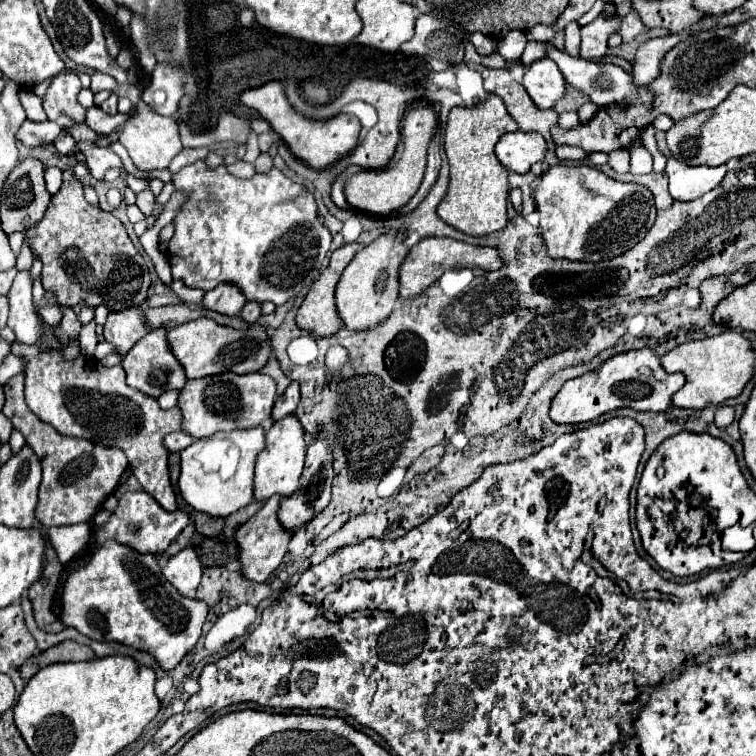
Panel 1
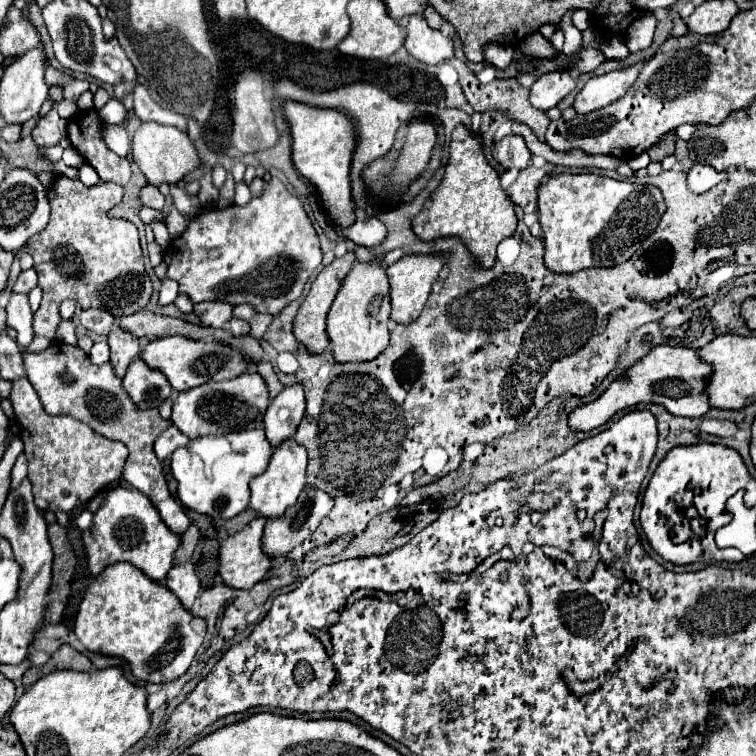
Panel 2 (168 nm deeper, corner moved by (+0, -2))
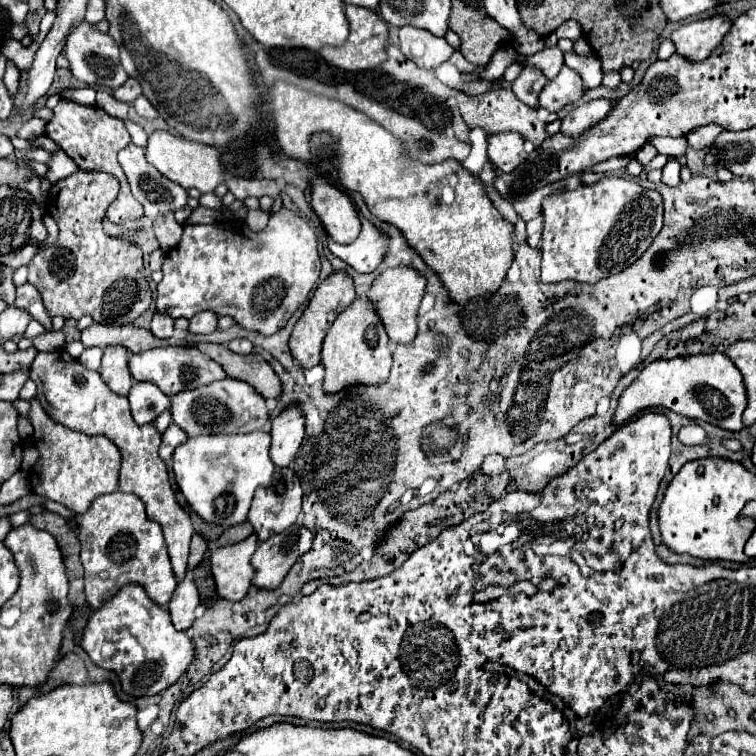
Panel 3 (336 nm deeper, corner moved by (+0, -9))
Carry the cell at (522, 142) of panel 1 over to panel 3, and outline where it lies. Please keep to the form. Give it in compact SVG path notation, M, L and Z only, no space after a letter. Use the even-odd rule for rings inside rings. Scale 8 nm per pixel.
M499 133L499 135L489 135L487 137L487 151L491 163L501 169L503 173L513 171L519 167L525 159L527 153L523 149L525 139L519 133Z

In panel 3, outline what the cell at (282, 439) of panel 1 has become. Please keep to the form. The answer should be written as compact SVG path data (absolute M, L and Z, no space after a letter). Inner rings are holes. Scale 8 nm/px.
M277 467L269 489L257 489L249 511L249 523L253 525L259 541L269 539L291 527L301 513L303 489L291 467Z

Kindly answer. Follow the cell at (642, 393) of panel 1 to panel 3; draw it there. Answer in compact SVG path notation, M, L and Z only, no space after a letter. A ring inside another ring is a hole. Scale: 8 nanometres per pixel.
M705 353L693 357L675 357L671 361L659 359L647 365L641 375L625 389L619 399L613 425L625 423L629 417L641 411L641 407L667 407L689 419L707 421L727 431L741 431L743 411L747 407L747 391L743 387L743 377L735 363L727 359L725 353Z

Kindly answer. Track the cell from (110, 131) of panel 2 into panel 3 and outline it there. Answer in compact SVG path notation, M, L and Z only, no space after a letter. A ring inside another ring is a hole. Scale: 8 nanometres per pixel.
M133 143L127 145L125 149L119 151L119 163L127 175L127 181L129 181L129 187L133 191L135 199L143 205L145 217L149 217L151 221L157 219L159 215L167 215L169 211L177 211L177 209L187 207L187 199L189 199L187 191L183 187L179 187L177 183L171 183L163 175L159 175L159 171L155 171L155 167L151 167L151 163L147 163L143 147L137 147Z

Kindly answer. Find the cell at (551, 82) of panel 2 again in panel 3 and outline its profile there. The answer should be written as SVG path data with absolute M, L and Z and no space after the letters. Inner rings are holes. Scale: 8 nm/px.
M567 65L559 71L559 75L543 87L539 95L539 107L547 111L561 111L565 105L579 101L583 95L583 81L575 69Z

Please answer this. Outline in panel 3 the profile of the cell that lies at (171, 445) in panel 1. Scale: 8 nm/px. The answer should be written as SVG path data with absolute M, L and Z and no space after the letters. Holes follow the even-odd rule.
M171 423L167 427L167 431L165 431L163 441L161 441L161 447L159 447L161 459L163 461L169 461L171 455L173 455L173 451L175 451L175 447L181 445L181 443L185 443L185 441L187 441L187 433L181 427L177 427L175 423Z

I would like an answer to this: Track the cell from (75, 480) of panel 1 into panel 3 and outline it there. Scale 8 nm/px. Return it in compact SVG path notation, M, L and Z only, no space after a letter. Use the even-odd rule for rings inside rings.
M37 399L31 401L31 415L33 423L33 443L39 449L41 457L37 465L29 471L31 491L65 505L69 511L81 515L89 509L91 501L97 495L113 493L119 485L119 467L121 467L121 453L117 447L101 435L85 435L79 431L71 431L61 423L55 423L39 405Z

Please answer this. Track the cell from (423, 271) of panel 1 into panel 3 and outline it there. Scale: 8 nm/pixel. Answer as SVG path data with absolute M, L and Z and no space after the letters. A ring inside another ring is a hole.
M395 267L383 271L367 291L367 299L373 303L389 339L393 343L411 343L417 335L417 309L425 295L425 277L409 267Z

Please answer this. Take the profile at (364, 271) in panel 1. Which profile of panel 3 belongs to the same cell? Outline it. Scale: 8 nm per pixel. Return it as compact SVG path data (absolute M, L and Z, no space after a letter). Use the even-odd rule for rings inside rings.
M357 297L331 325L321 353L321 365L325 367L323 391L329 395L341 393L353 385L379 385L389 379L391 349L385 327L379 321L373 305L367 299Z

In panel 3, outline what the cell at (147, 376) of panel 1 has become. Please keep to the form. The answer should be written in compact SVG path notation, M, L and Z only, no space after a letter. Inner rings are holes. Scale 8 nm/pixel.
M135 383L129 391L129 403L131 403L131 415L137 425L153 423L155 417L169 409L171 399L163 395L155 385L151 383Z

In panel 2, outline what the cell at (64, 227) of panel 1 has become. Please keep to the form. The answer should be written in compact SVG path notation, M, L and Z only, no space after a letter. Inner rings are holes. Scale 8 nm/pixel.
M57 176L53 186L47 192L49 204L51 204L51 220L47 228L39 234L35 234L29 242L29 254L33 256L35 272L39 276L39 286L43 290L43 300L39 310L35 312L33 318L33 330L35 338L27 346L29 352L43 352L53 340L55 340L55 330L61 324L61 314L59 306L63 300L75 300L83 310L87 308L99 308L109 312L115 318L135 314L143 310L151 298L151 280L145 272L143 266L143 254L139 246L139 234L137 228L123 218L109 218L107 212L121 202L123 198L123 186L109 184L109 182L99 182L97 186L83 186L79 180L71 180L67 176Z

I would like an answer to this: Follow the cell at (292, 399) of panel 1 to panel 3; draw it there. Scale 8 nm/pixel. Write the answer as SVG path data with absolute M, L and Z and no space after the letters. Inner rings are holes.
M291 409L287 413L277 415L271 421L271 437L273 437L273 443L271 443L273 463L277 467L287 467L295 459L301 447L301 441L305 437L303 413L299 413L297 409Z

